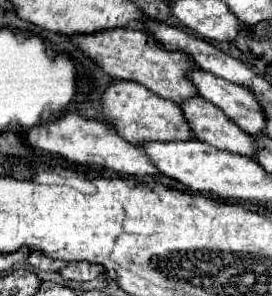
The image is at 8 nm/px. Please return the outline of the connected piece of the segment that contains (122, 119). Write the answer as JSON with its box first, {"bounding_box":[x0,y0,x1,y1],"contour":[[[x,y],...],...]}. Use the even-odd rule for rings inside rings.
{"bounding_box":[102,82,196,144],"contour":[[[112,82],[102,98],[102,110],[108,116],[108,122],[116,126],[118,134],[134,144],[196,140],[194,134],[190,134],[190,126],[186,126],[186,118],[182,118],[182,110],[178,110],[178,104],[158,98],[158,94],[138,82]]]}

